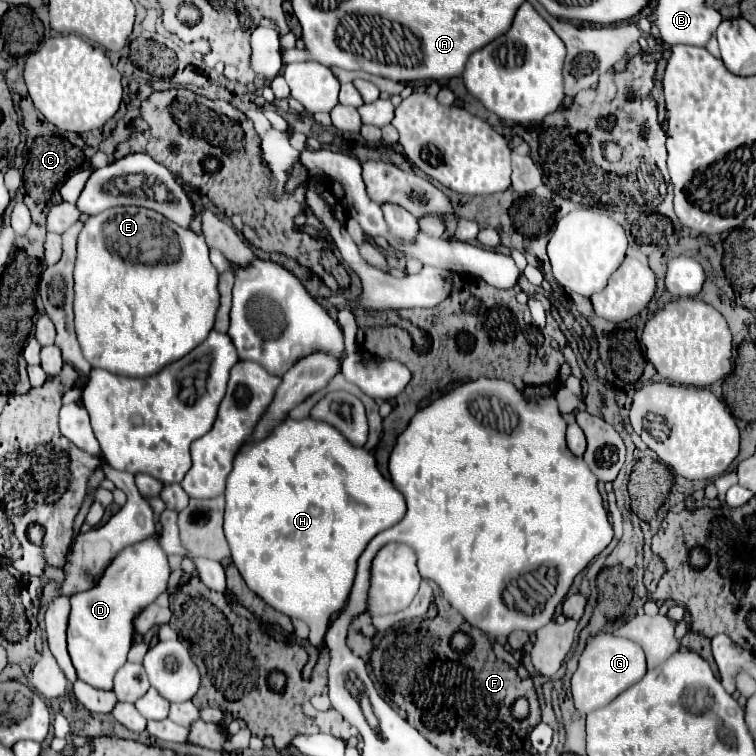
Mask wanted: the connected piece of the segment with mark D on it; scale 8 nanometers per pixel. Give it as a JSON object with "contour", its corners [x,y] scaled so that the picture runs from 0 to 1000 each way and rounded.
{"contour":[[[204,705],[156,731],[140,750],[130,771],[108,784],[93,790],[90,816],[90,864],[95,869],[103,898],[130,911],[148,911],[153,888],[167,877],[175,853],[177,816],[206,795],[222,776],[222,739],[209,718],[212,708]]]}

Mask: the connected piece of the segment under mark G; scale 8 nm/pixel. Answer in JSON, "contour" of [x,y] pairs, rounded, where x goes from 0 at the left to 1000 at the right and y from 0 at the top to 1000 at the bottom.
{"contour":[[[794,837],[775,851],[765,872],[765,885],[757,893],[759,935],[770,943],[780,943],[791,935],[799,935],[825,911],[831,911],[847,896],[852,896],[852,890],[854,890],[854,869],[844,851],[833,845],[812,843],[807,837]]]}

